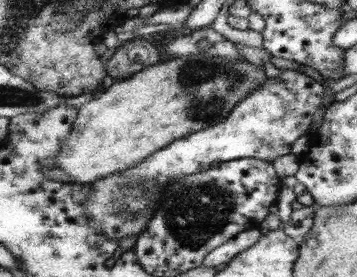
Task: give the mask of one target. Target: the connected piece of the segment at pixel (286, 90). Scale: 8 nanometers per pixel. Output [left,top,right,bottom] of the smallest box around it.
[84,70,323,242]

